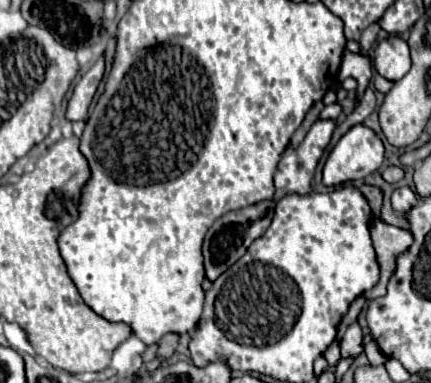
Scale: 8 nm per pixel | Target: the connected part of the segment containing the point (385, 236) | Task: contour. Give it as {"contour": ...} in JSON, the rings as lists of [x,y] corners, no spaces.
{"contour":[[[374,221],[370,233],[372,233],[374,249],[378,253],[378,263],[380,263],[382,275],[380,275],[378,285],[372,287],[370,291],[366,291],[368,301],[386,295],[388,279],[392,277],[392,271],[396,271],[396,259],[404,251],[408,251],[408,247],[412,245],[412,233],[410,231],[400,229],[400,227],[392,227],[392,225],[382,223],[382,221]]]}

